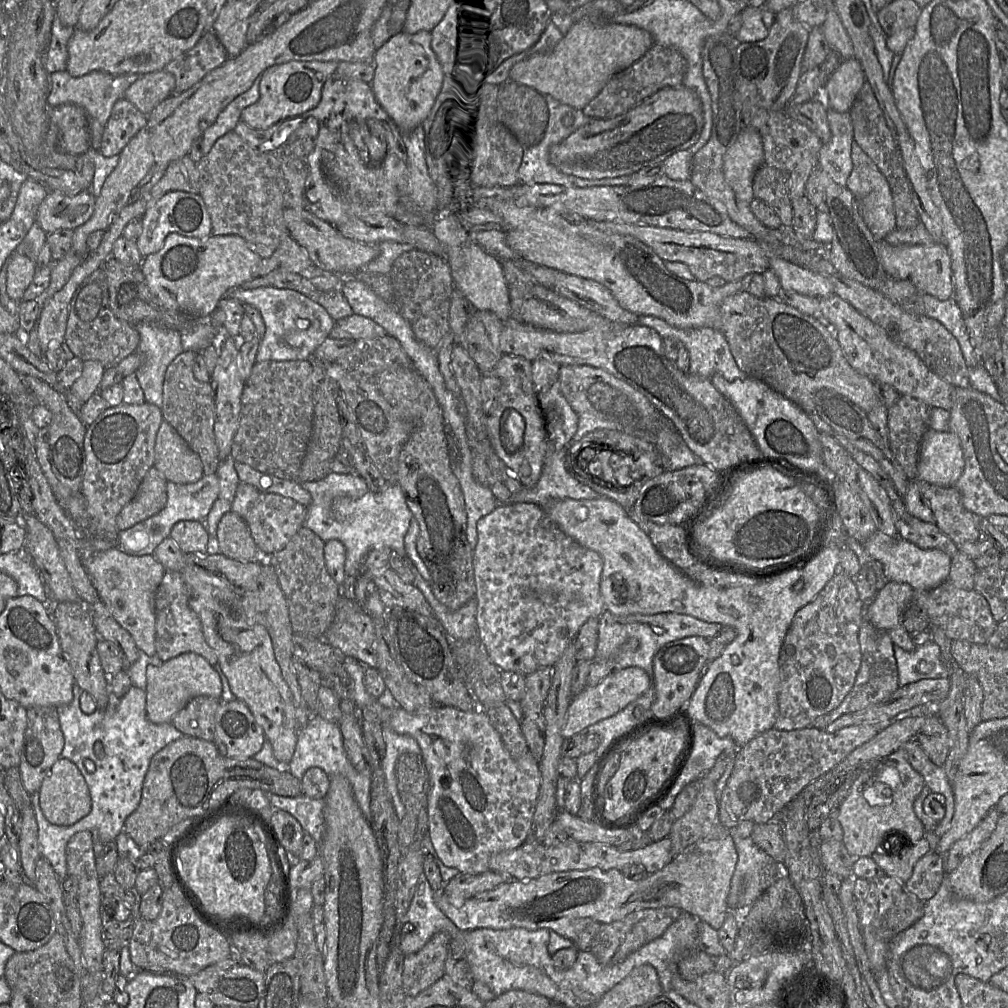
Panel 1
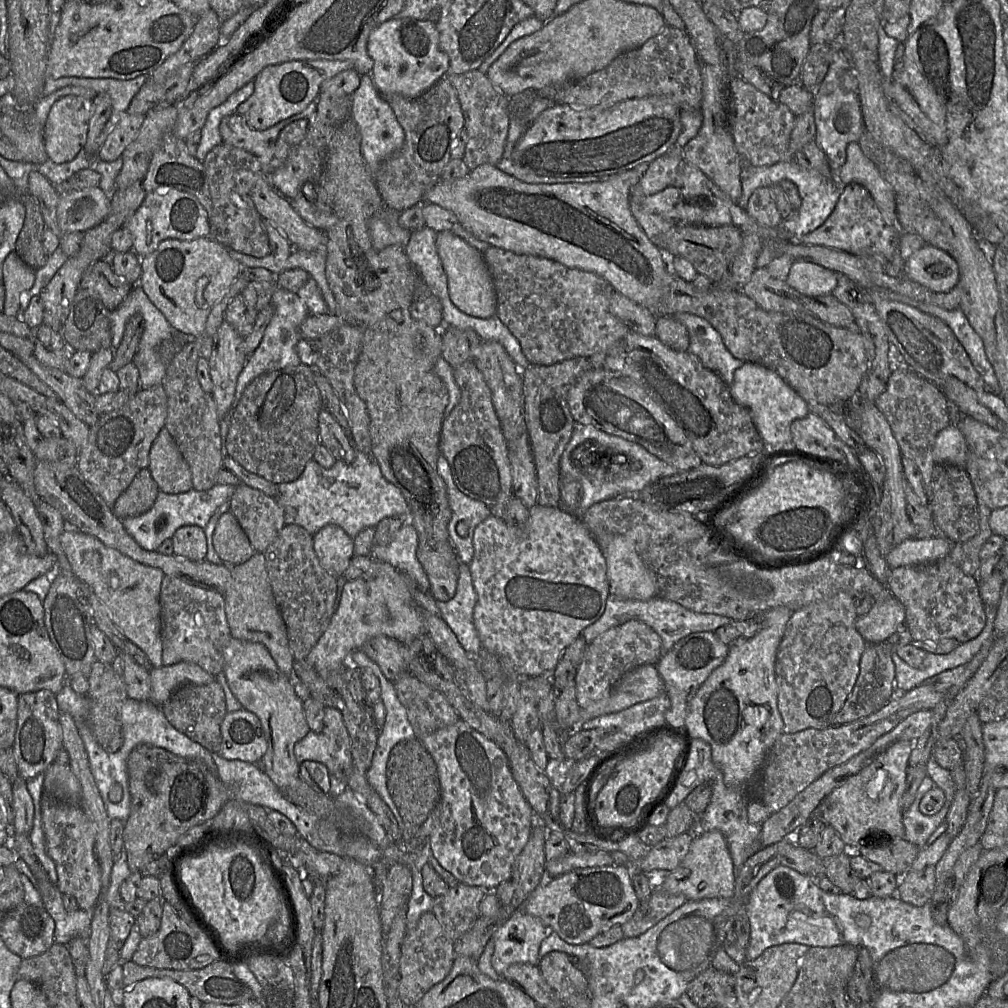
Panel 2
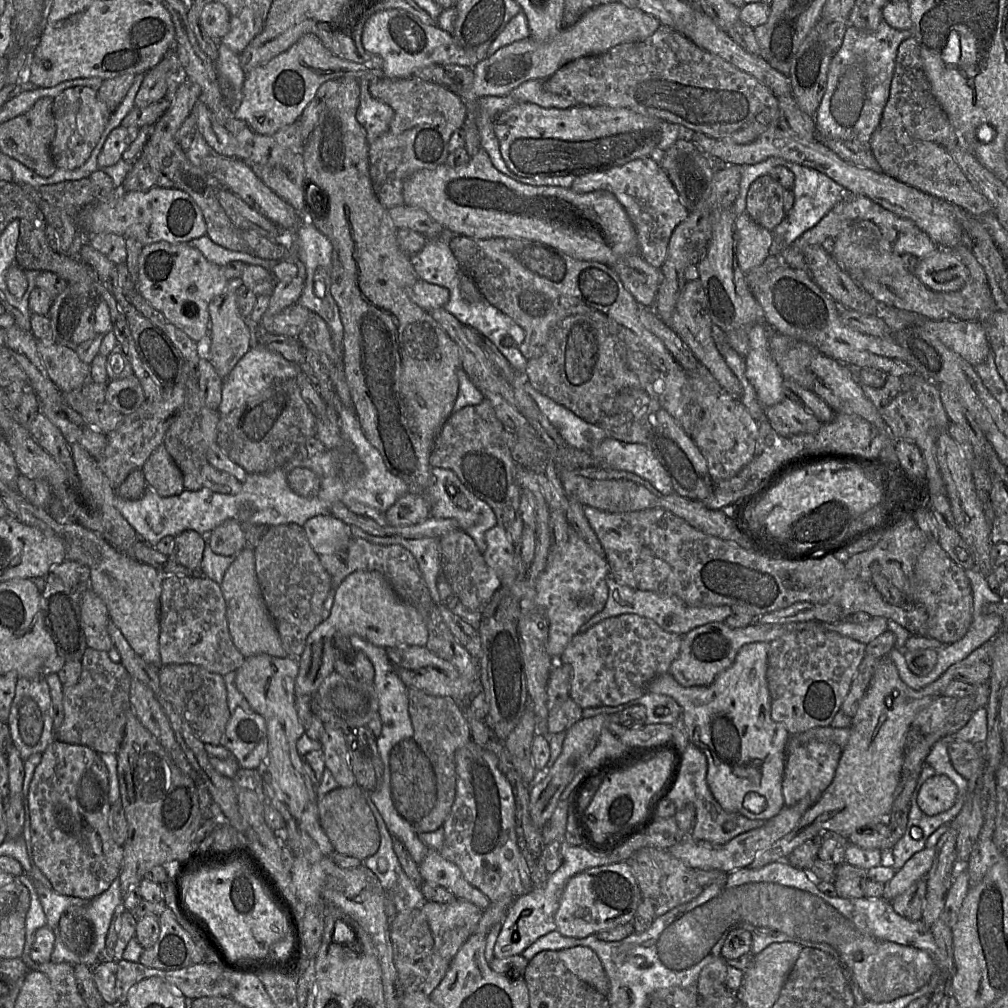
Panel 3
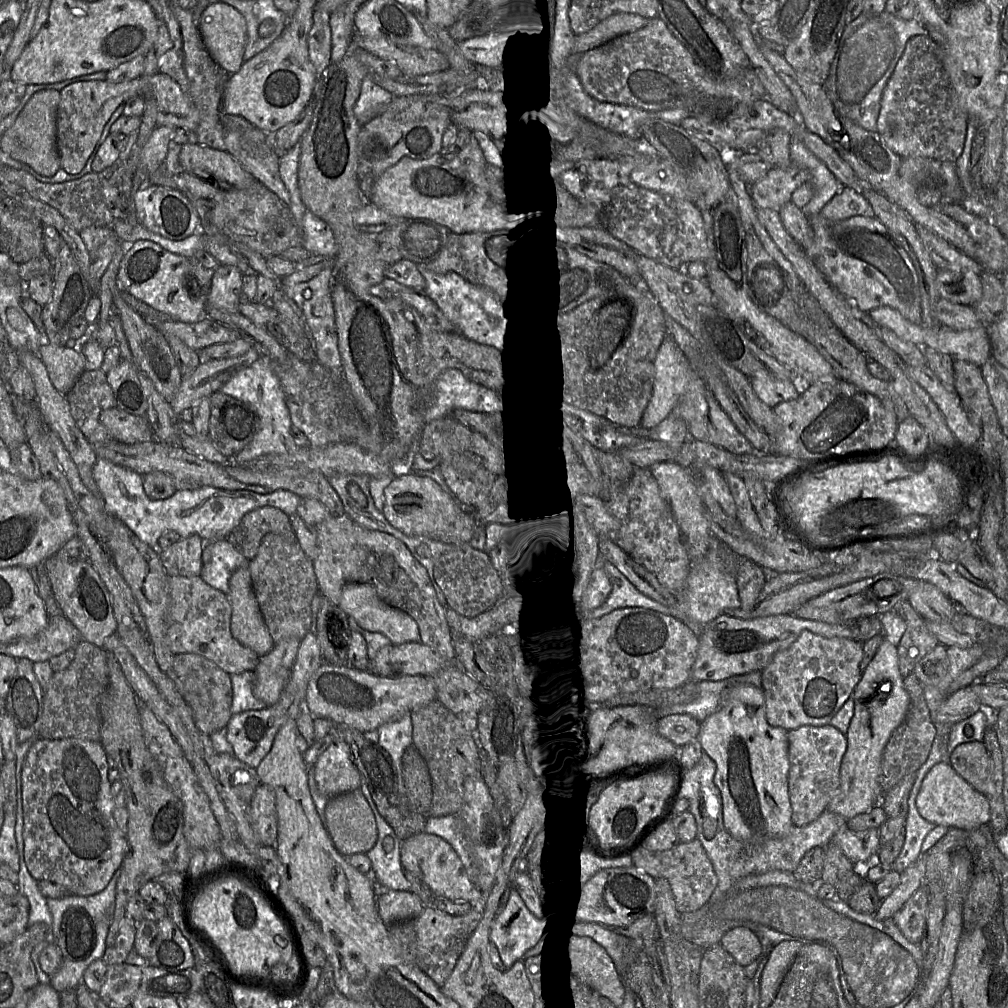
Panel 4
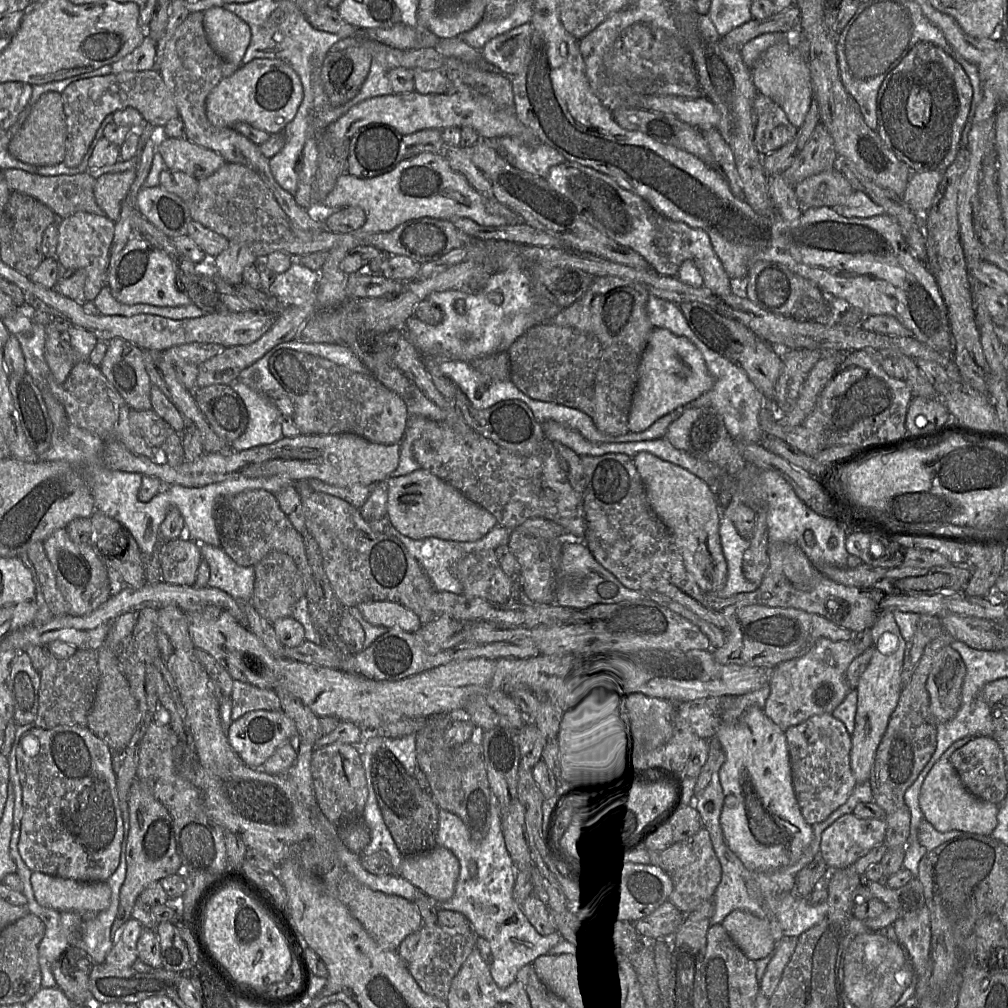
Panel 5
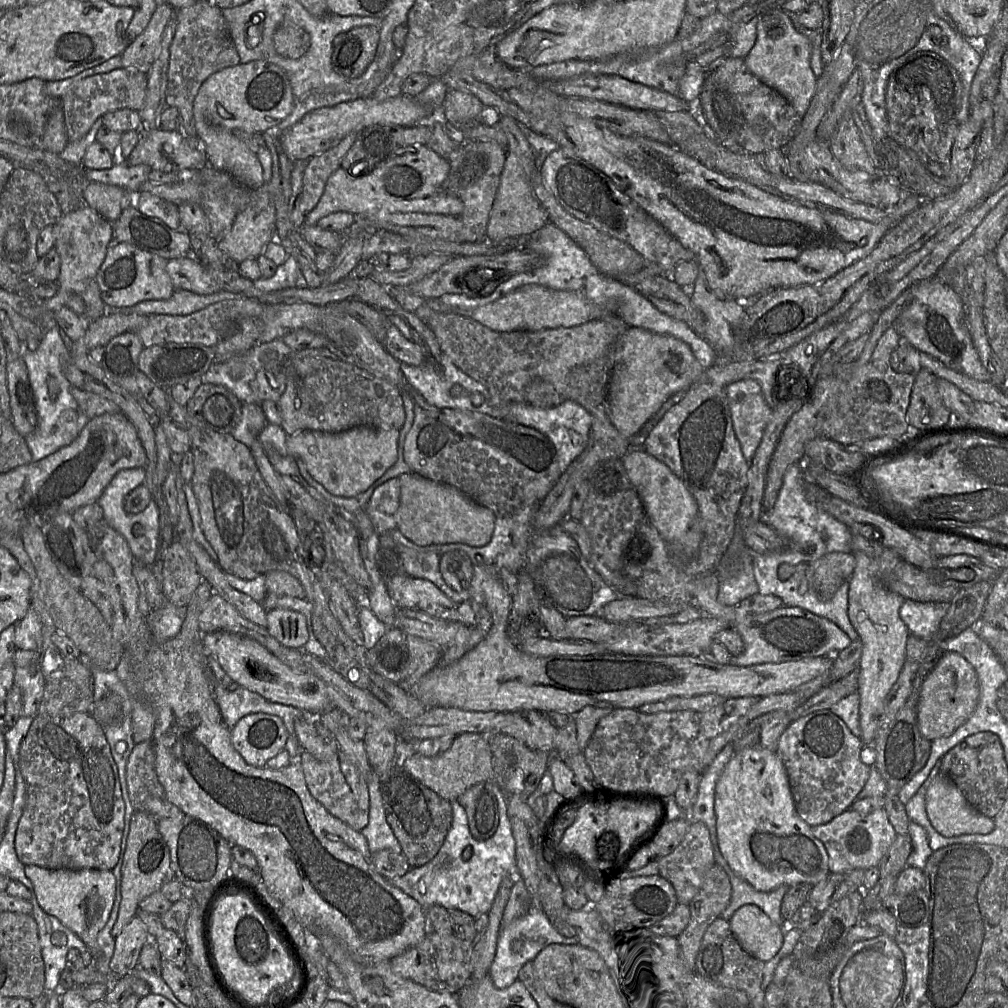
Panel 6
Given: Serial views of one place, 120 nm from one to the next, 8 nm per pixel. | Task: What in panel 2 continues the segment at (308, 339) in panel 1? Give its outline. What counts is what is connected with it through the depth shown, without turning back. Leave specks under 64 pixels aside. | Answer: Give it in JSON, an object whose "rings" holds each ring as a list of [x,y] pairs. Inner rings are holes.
{"rings":[[[279,287],[274,291],[274,293],[273,293],[273,295],[272,295],[271,304],[272,304],[273,307],[274,307],[273,317],[272,317],[270,323],[268,324],[268,326],[267,326],[267,328],[266,328],[266,330],[265,330],[265,333],[264,333],[264,335],[263,335],[263,338],[262,338],[261,343],[260,343],[259,346],[256,348],[256,350],[249,356],[249,358],[248,358],[248,360],[247,360],[247,362],[246,362],[246,364],[245,364],[243,370],[241,371],[241,373],[240,373],[240,375],[239,375],[239,377],[238,377],[237,386],[236,386],[236,392],[235,392],[235,398],[234,398],[234,402],[233,402],[233,405],[232,405],[232,411],[230,411],[226,416],[224,416],[224,417],[222,417],[222,418],[220,419],[220,431],[221,431],[221,438],[222,438],[222,456],[223,456],[223,458],[226,457],[226,456],[228,456],[228,455],[227,455],[227,451],[226,451],[226,447],[225,447],[225,444],[226,444],[226,438],[227,438],[228,431],[229,431],[230,420],[231,420],[231,418],[232,418],[232,412],[233,412],[233,410],[236,408],[238,402],[240,401],[240,398],[241,398],[241,396],[242,396],[242,394],[243,394],[245,388],[246,388],[254,379],[256,379],[258,376],[260,376],[260,375],[262,375],[262,374],[264,374],[264,373],[271,372],[271,371],[276,371],[276,370],[281,370],[281,369],[283,369],[283,368],[285,368],[285,367],[288,367],[288,366],[297,366],[297,365],[299,365],[299,364],[301,363],[301,359],[300,359],[300,357],[299,357],[299,355],[298,355],[298,353],[297,353],[296,347],[297,347],[297,343],[302,339],[301,333],[300,333],[300,327],[301,327],[301,324],[304,322],[304,320],[310,315],[309,309],[307,308],[307,306],[305,305],[305,303],[301,300],[301,298],[297,295],[297,293],[293,293],[293,292],[291,292],[291,291],[288,291],[288,290],[285,290],[285,289],[283,289],[283,288],[279,288]]]}

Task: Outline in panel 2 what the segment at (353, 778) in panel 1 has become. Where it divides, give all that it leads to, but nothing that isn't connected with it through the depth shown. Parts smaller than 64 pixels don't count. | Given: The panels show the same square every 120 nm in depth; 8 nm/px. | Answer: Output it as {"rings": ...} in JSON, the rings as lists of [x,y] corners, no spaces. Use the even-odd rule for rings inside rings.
{"rings":[[[309,731],[294,745],[294,755],[299,765],[306,760],[323,763],[330,774],[335,774],[346,783],[345,773],[329,752],[328,738],[322,733]]]}

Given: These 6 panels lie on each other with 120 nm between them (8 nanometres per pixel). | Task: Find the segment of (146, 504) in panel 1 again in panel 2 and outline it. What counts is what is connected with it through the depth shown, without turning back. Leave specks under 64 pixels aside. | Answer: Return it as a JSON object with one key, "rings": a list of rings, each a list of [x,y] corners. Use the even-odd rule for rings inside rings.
{"rings":[[[142,469],[116,500],[113,513],[121,520],[140,516],[152,508],[159,492],[150,470]]]}

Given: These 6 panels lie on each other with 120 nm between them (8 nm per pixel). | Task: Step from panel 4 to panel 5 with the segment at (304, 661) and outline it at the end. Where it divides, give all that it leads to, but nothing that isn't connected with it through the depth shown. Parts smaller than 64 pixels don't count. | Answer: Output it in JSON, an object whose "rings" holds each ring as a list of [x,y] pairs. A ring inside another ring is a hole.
{"rings":[[[257,710],[243,715],[232,722],[227,730],[227,738],[231,748],[251,768],[261,769],[264,762],[284,742],[288,742],[296,734],[295,722],[282,710]]]}

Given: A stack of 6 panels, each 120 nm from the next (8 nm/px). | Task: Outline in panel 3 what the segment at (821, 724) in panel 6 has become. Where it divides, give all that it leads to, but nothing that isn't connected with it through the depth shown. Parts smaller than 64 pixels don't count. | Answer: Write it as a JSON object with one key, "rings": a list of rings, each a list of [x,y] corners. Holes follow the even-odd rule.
{"rings":[[[788,740],[782,781],[785,806],[793,806],[803,798],[816,802],[832,782],[841,754],[842,748],[835,743],[812,741],[793,746]]]}

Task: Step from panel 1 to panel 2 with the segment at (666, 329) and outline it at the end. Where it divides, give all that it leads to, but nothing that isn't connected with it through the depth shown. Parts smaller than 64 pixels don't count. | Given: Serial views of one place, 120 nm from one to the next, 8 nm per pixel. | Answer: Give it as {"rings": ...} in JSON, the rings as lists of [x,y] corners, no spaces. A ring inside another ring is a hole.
{"rings":[[[689,313],[670,316],[686,327],[689,336],[688,351],[697,356],[705,368],[718,372],[730,386],[735,372],[746,362],[729,352],[720,333],[707,320]]]}

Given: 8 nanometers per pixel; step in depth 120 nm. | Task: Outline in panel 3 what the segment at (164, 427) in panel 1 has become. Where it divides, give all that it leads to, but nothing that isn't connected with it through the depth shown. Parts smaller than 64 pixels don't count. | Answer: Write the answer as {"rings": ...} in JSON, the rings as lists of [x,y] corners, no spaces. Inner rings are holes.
{"rings":[[[161,444],[142,467],[147,484],[161,497],[177,496],[184,490],[183,475],[164,444]]]}

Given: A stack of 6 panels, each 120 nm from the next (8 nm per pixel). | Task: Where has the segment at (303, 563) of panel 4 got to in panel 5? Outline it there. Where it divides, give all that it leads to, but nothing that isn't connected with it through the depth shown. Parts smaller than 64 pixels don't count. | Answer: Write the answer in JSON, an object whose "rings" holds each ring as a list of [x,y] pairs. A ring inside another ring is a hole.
{"rings":[[[272,551],[253,567],[255,583],[251,603],[257,612],[271,624],[291,616],[292,607],[306,592],[303,577],[293,559],[283,552]]]}

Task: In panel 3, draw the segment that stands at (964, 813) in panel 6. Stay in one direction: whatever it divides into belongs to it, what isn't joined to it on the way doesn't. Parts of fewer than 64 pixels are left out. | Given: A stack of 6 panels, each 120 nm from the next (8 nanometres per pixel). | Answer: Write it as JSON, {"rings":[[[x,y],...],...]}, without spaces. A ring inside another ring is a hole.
{"rings":[[[935,774],[921,786],[917,803],[926,815],[934,816],[950,809],[957,794],[957,786],[948,776]]]}

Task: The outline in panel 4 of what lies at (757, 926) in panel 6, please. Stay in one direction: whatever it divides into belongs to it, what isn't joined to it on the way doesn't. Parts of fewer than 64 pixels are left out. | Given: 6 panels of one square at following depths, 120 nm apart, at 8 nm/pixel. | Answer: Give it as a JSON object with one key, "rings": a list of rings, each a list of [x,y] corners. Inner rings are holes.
{"rings":[[[735,927],[721,938],[720,945],[743,967],[754,962],[762,952],[758,936],[748,927]]]}

